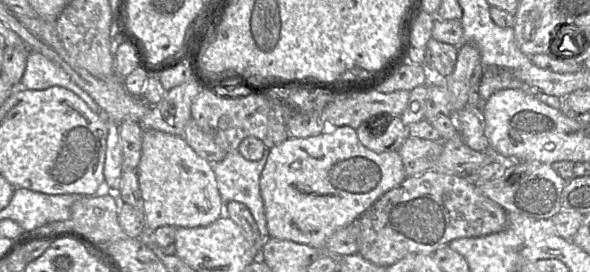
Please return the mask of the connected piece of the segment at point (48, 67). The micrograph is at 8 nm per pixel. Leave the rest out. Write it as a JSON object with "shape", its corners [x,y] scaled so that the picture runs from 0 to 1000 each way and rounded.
{"shape":[[[51,188],[44,254],[31,324],[73,331],[90,316],[114,324],[134,353],[154,404],[171,415],[161,368],[139,324],[129,313],[117,279],[93,232],[61,188]]]}

